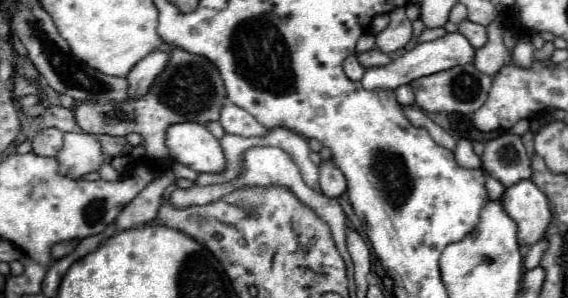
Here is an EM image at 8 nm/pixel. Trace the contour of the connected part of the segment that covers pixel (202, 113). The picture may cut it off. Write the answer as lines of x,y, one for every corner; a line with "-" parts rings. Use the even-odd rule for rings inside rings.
174,47
170,51
170,59
166,69
158,75
152,89
138,101
126,101
122,105
116,103
82,103
74,109
76,123
84,133
100,135
128,135
132,131
140,133
144,137
146,155
152,159
168,159
170,151
166,147
166,131
174,123
212,123
220,119
220,111
226,101
226,89
222,83
222,77
218,69
200,55
192,55
180,47

